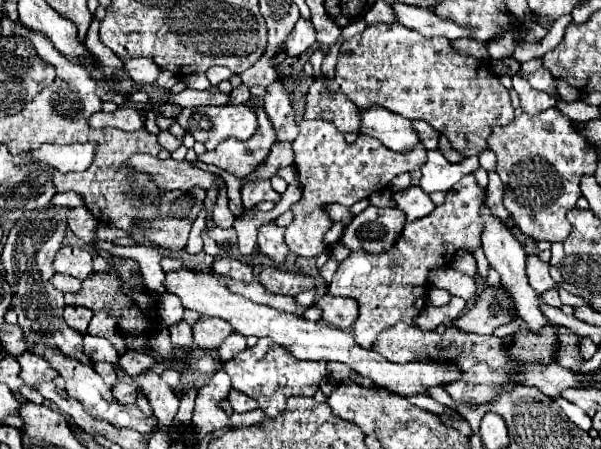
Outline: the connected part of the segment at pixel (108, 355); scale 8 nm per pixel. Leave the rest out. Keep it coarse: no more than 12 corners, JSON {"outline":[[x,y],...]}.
{"outline":[[84,335],[86,355],[94,363],[118,363],[120,355],[108,339]]}

